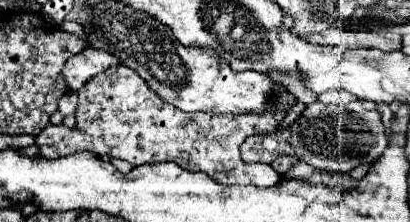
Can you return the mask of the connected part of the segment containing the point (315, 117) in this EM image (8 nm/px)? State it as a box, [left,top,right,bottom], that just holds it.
[240,100,386,172]

